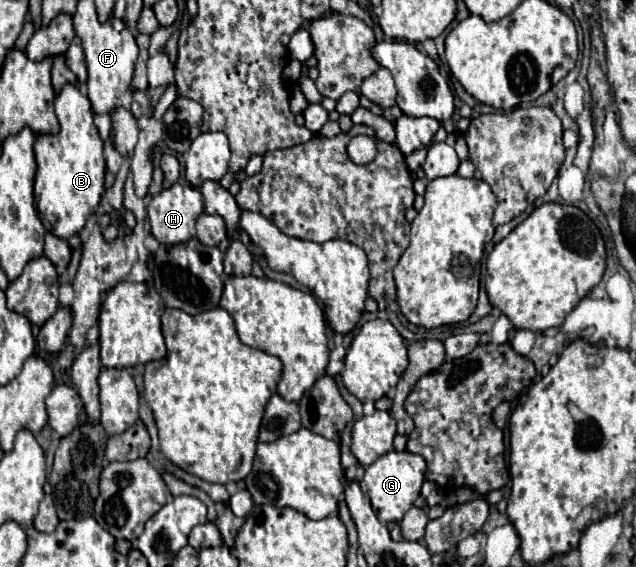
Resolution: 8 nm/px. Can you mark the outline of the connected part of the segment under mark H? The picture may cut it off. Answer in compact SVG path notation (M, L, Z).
M173 184L151 198L147 208L151 234L161 244L183 244L195 236L195 220L203 212L203 196L191 184Z

